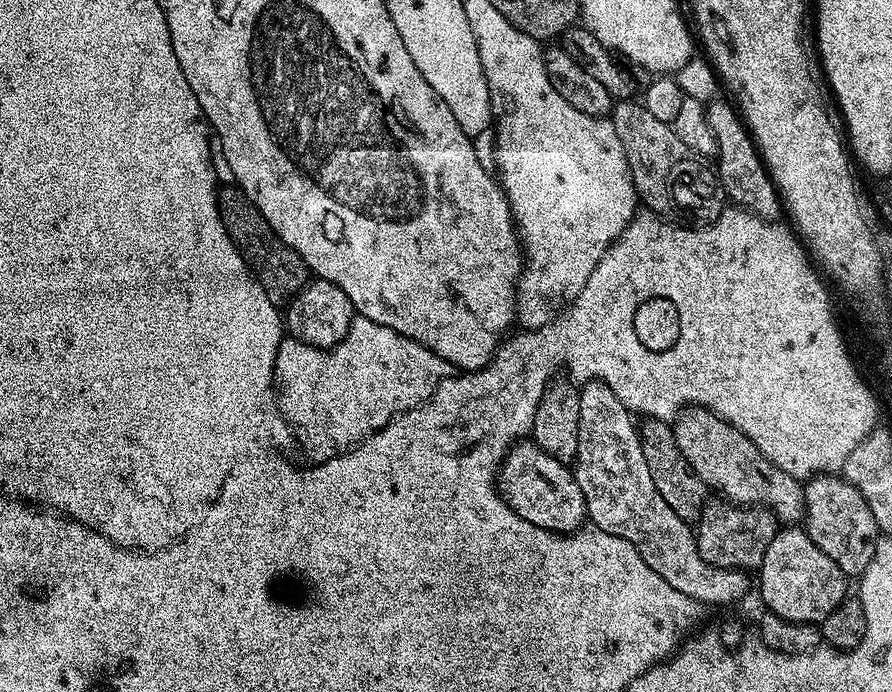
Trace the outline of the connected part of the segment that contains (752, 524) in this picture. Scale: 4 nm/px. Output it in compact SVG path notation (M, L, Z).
M712 498L700 512L694 531L701 558L707 563L716 568L758 570L762 566L762 558L766 558L766 546L770 546L776 536L778 521L766 508L733 506L723 499Z

